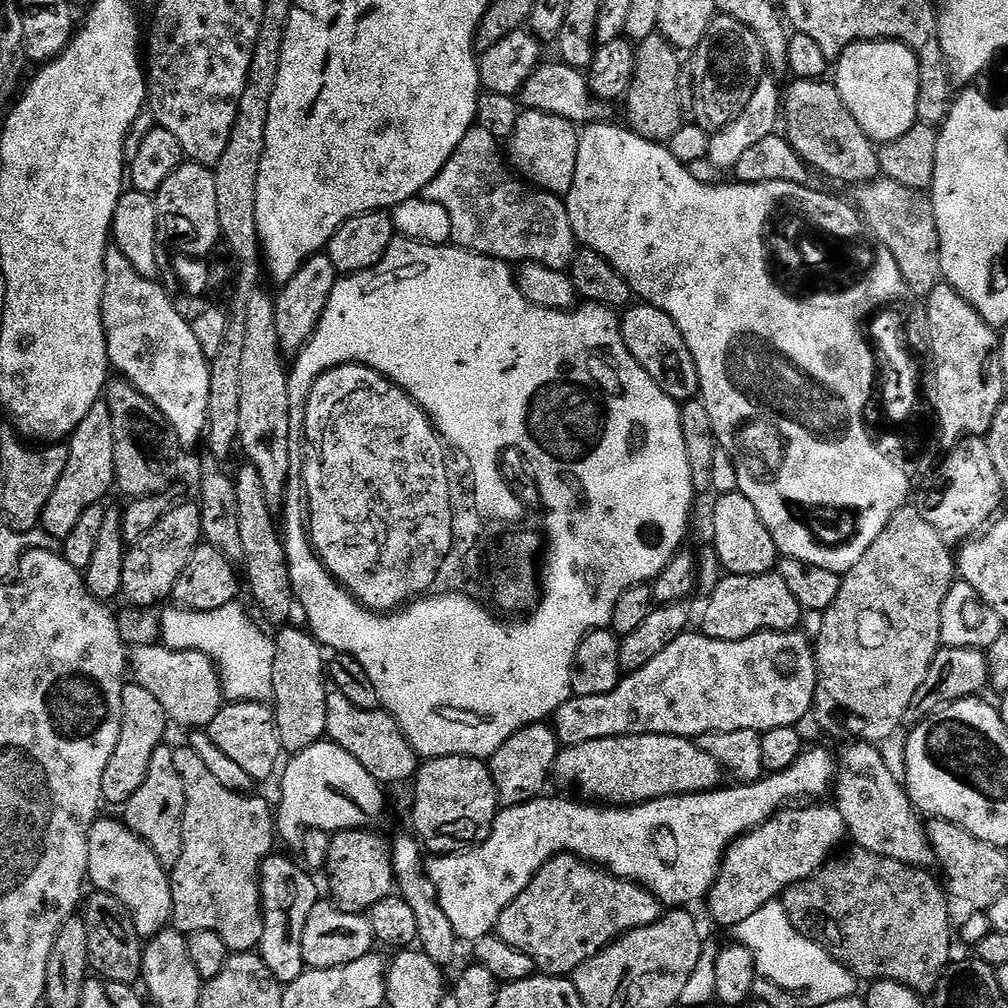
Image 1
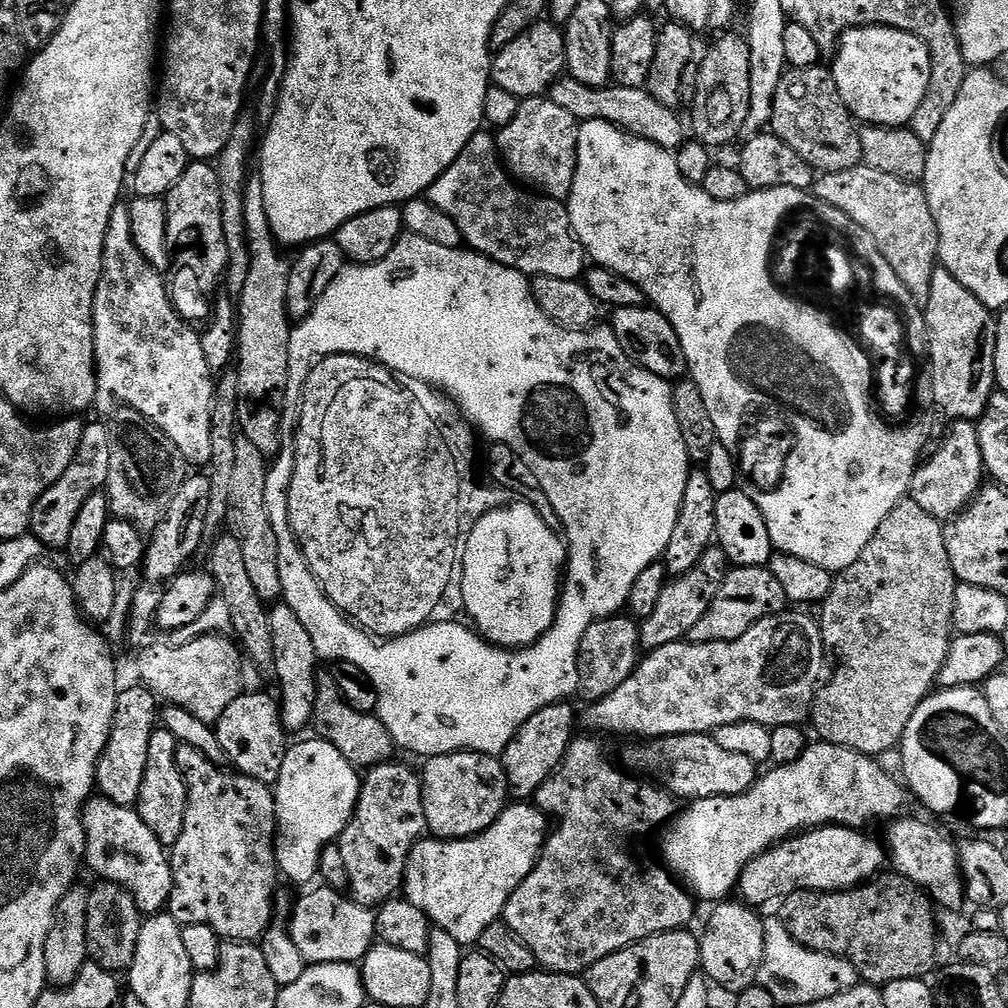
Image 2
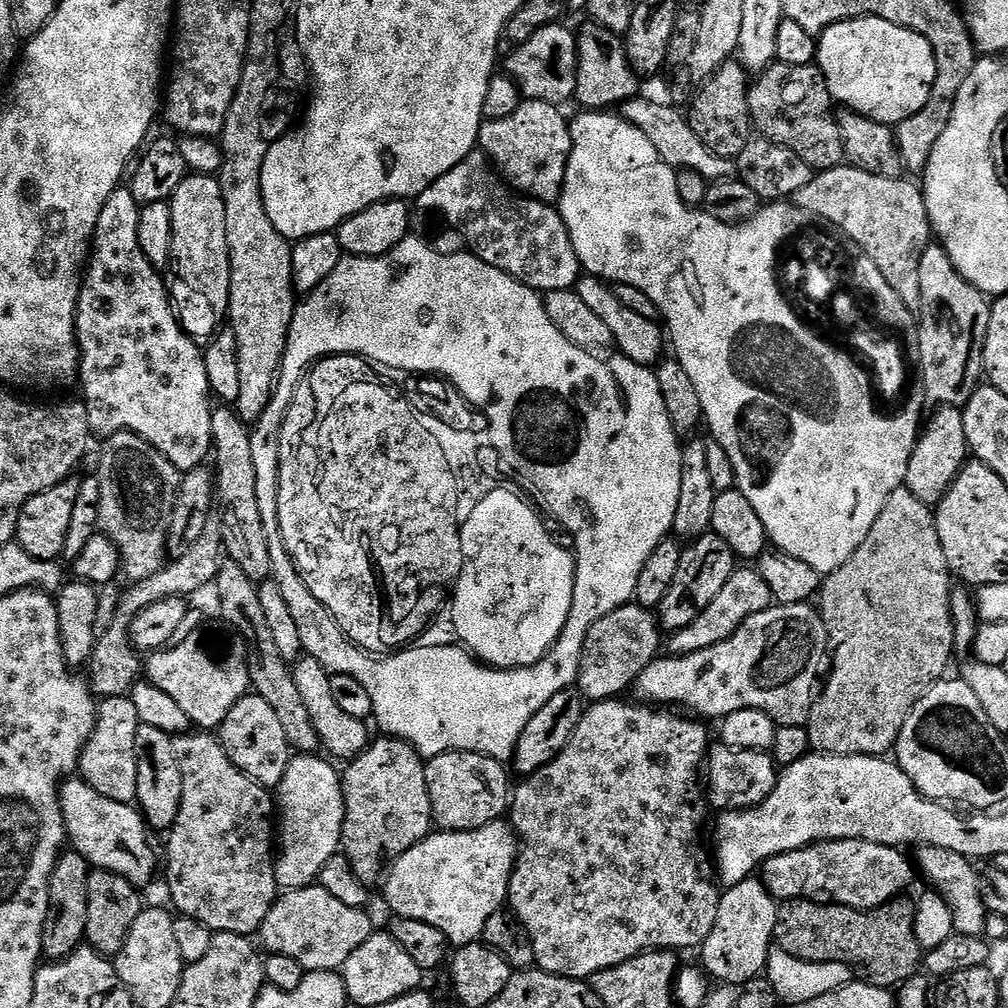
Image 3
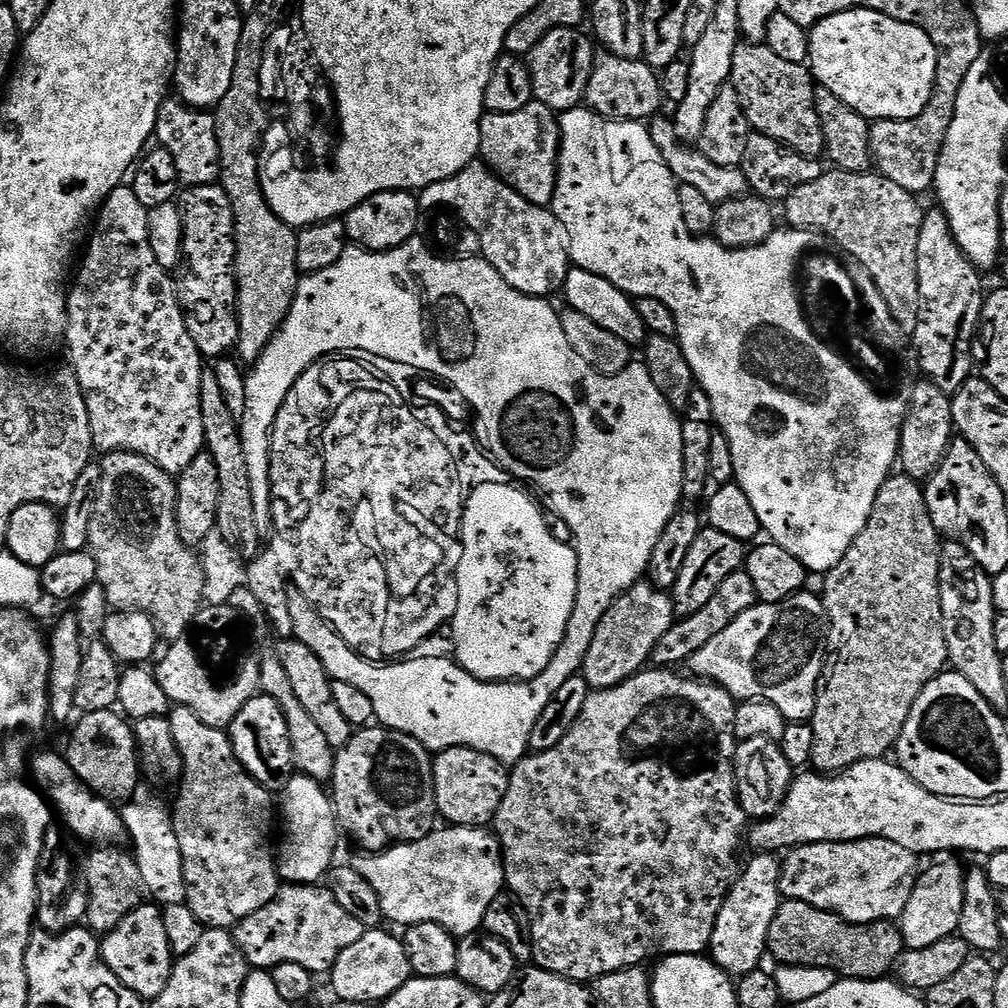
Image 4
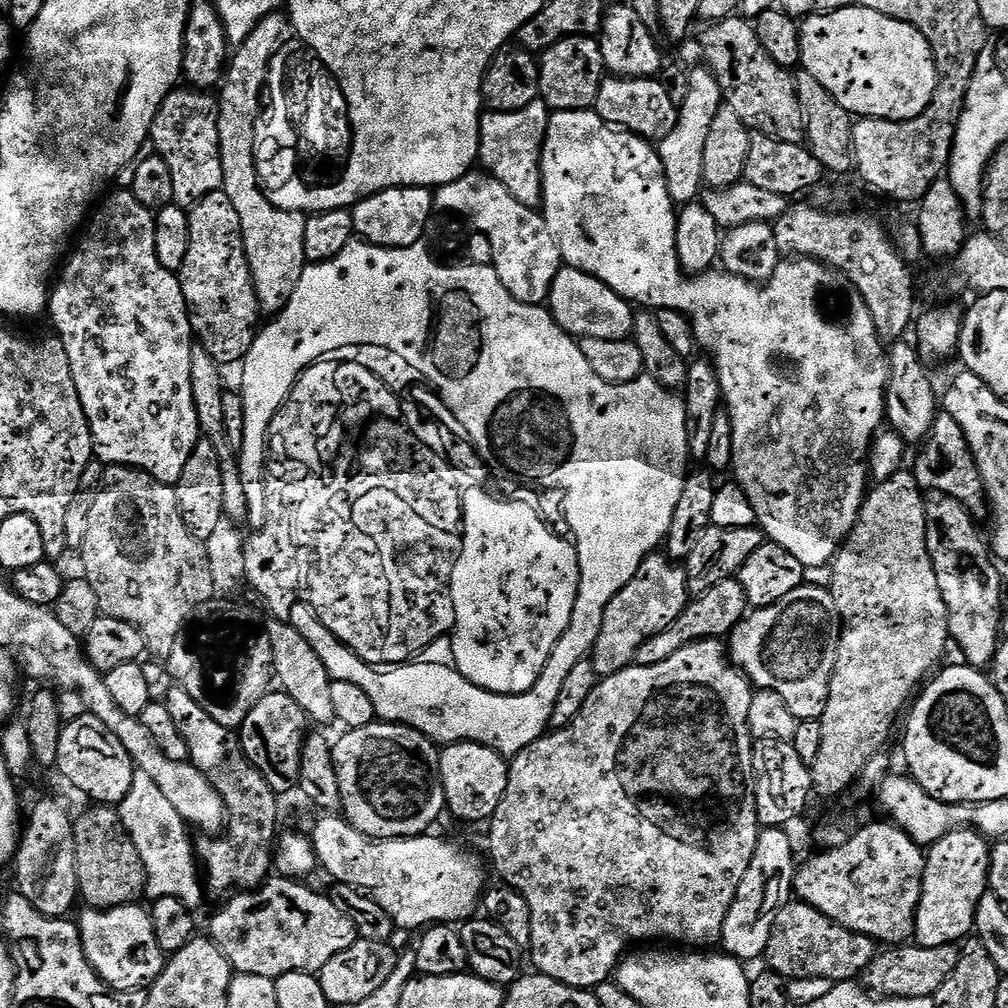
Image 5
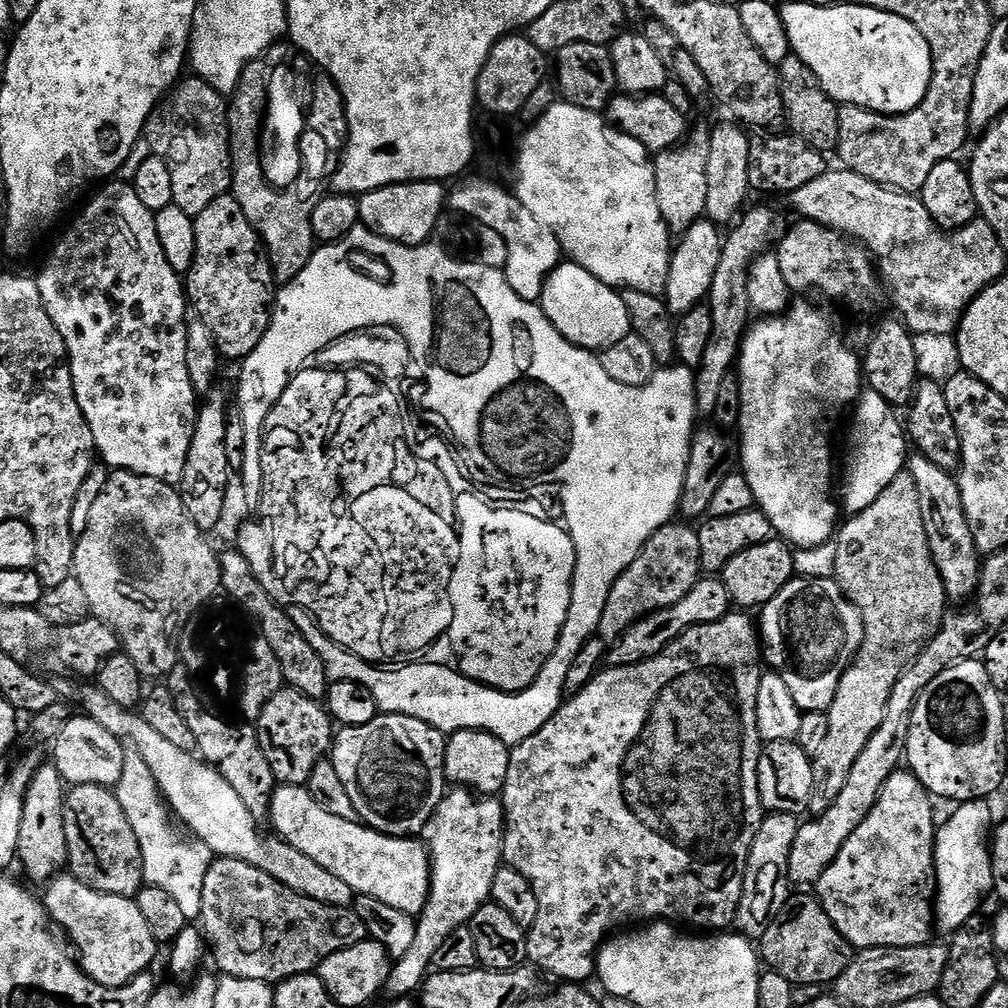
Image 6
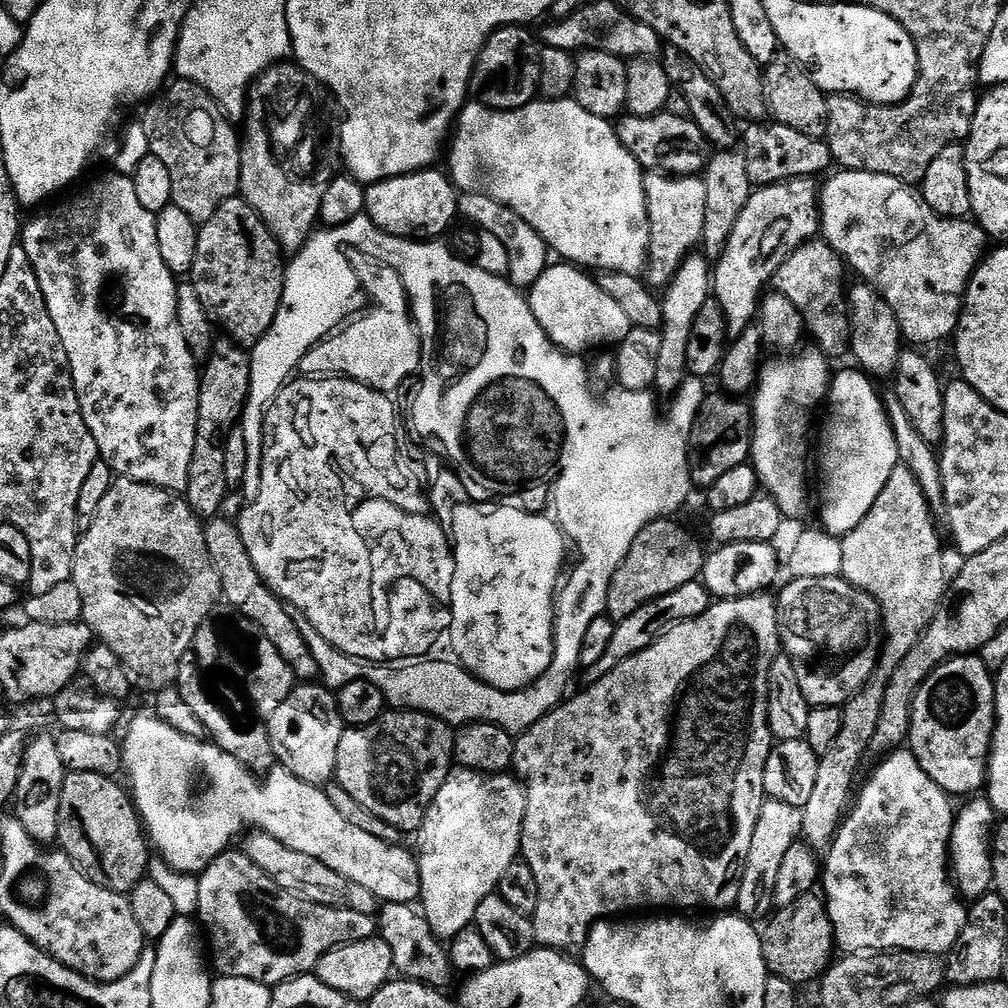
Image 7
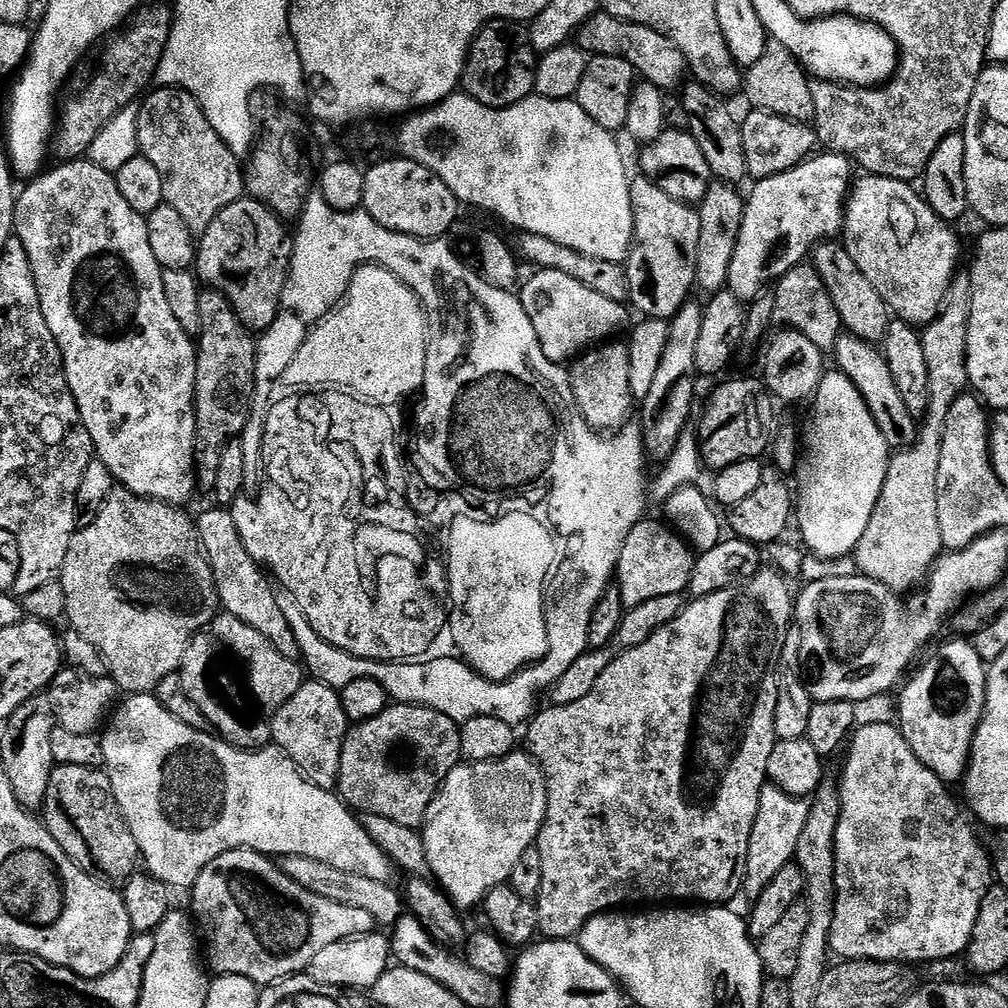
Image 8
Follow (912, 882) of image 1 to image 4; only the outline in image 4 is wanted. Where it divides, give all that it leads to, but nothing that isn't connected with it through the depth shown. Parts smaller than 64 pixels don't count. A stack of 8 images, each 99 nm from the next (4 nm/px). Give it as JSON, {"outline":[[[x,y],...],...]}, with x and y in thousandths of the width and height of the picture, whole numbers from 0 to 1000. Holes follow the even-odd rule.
{"outline":[[[779,892],[774,898],[772,907],[764,919],[762,928],[761,947],[777,958],[804,958],[805,960],[818,960],[827,962],[830,969],[842,972],[875,972],[882,967],[881,964],[890,959],[893,949],[897,947],[899,939],[894,925],[894,918],[883,913],[872,913],[866,917],[844,917],[835,912],[831,907],[812,903],[800,895]]]}

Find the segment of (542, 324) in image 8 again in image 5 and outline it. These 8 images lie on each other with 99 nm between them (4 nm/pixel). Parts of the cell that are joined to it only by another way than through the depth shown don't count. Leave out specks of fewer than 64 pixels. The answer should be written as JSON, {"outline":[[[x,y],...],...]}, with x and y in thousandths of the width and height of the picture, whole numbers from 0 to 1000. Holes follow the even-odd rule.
{"outline":[[[557,265],[556,270],[550,276],[542,302],[548,313],[552,316],[552,322],[568,335],[584,333],[585,335],[618,337],[627,332],[628,303],[620,295],[614,294],[605,284],[598,282],[591,274],[586,274],[575,266]]]}

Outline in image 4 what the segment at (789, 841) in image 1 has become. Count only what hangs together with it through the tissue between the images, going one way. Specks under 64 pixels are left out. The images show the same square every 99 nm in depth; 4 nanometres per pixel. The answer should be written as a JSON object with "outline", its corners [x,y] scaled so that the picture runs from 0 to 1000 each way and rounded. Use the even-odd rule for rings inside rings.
{"outline":[[[864,829],[861,833],[840,833],[826,837],[797,837],[777,850],[774,858],[774,884],[783,893],[800,895],[812,903],[831,907],[844,917],[866,917],[872,913],[892,914],[900,901],[911,870],[910,846]]]}

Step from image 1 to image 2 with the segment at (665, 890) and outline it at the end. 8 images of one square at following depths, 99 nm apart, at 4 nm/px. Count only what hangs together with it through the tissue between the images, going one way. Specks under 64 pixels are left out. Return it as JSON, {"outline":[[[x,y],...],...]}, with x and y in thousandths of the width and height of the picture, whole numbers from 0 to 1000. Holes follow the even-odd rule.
{"outline":[[[816,736],[803,737],[802,743],[798,745],[796,752],[792,752],[792,756],[763,761],[763,766],[751,772],[748,780],[740,784],[740,788],[686,795],[680,801],[683,803],[680,806],[678,803],[668,810],[658,822],[659,830],[655,833],[655,845],[660,853],[658,856],[664,866],[670,867],[678,874],[682,884],[686,885],[691,894],[721,894],[725,890],[722,888],[731,884],[742,856],[784,829],[822,819],[857,823],[860,822],[860,817],[865,817],[868,813],[883,815],[892,811],[896,807],[893,805],[900,800],[901,794],[903,795],[902,787],[892,773],[889,775],[879,763],[872,762],[869,758],[872,757],[866,751],[856,750],[855,747],[839,740]],[[508,796],[483,823],[464,833],[419,831],[405,849],[400,888],[456,938],[475,938],[478,923],[499,910],[506,887],[531,863],[545,828],[546,813],[541,807],[527,797]]]}

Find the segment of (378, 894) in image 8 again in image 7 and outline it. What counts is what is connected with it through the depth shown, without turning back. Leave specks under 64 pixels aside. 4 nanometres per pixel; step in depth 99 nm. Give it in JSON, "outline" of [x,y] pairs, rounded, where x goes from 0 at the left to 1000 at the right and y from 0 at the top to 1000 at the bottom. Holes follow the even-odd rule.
{"outline":[[[247,824],[241,830],[240,844],[248,851],[248,855],[252,855],[252,859],[256,859],[256,863],[260,863],[260,867],[264,867],[276,879],[280,879],[280,883],[288,883],[288,887],[319,899],[351,903],[355,907],[368,910],[374,908],[374,891],[371,887],[367,887],[367,883],[363,883],[363,879],[355,879],[355,875],[335,867],[335,863],[327,863],[323,855],[308,851],[308,847],[300,847],[297,843],[288,843],[288,839],[280,839],[280,835],[276,835],[276,831],[268,827]]]}

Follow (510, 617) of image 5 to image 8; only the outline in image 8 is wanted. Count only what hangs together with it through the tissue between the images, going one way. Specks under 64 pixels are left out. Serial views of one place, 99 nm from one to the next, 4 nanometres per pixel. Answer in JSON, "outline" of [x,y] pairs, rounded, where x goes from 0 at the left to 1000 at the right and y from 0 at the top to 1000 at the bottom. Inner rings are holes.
{"outline":[[[508,512],[507,515],[498,513],[495,520],[488,521],[455,516],[446,529],[448,548],[442,554],[442,563],[450,580],[449,618],[452,619],[452,635],[456,635],[456,651],[483,675],[504,675],[525,659],[539,655],[544,648],[542,618],[536,615],[536,578],[548,560],[548,537],[542,530],[543,525],[520,512]]]}

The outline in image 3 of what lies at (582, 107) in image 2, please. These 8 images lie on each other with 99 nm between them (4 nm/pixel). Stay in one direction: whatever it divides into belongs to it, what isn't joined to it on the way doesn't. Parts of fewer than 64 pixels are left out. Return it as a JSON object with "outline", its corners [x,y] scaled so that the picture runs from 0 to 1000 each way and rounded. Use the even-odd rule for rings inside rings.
{"outline":[[[633,93],[617,104],[617,117],[622,123],[637,129],[641,137],[645,137],[645,145],[651,150],[652,156],[668,169],[688,169],[703,181],[725,179],[731,174],[729,158],[708,153],[708,149],[704,149],[704,145],[700,145],[700,141],[696,141],[696,137],[688,133],[688,129],[683,123],[682,114],[666,102],[654,103],[651,99],[642,99],[639,93]]]}

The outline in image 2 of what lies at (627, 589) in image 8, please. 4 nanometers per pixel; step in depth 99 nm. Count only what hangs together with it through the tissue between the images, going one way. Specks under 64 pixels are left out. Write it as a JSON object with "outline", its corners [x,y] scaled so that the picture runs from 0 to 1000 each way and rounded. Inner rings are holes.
{"outline":[[[612,609],[603,611],[600,615],[591,615],[585,621],[585,625],[581,625],[581,629],[577,629],[577,637],[573,641],[573,653],[571,654],[573,681],[571,686],[574,693],[586,696],[601,692],[601,688],[609,688],[609,685],[613,685],[613,681],[617,681],[617,677],[621,677],[621,673],[625,673],[625,669],[631,664],[636,654],[635,620],[632,616],[622,609]]]}

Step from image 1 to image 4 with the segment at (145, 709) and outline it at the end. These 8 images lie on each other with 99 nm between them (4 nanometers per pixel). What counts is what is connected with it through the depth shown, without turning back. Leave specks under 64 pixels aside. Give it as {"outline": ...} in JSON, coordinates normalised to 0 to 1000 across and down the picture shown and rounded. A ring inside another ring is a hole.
{"outline":[[[118,705],[85,706],[74,715],[75,723],[67,734],[65,753],[73,768],[93,788],[103,794],[124,796],[141,778],[139,751],[135,744],[132,719]]]}

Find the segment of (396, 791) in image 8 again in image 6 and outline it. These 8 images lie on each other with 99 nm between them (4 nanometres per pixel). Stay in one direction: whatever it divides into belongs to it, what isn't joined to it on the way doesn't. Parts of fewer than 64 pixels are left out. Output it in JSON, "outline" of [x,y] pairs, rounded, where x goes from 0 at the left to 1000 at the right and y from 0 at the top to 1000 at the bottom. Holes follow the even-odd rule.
{"outline":[[[374,708],[365,718],[350,722],[338,721],[332,727],[327,753],[360,816],[372,825],[381,825],[385,829],[413,831],[420,826],[433,801],[440,795],[442,789],[440,753],[443,739],[441,727],[423,716],[415,716],[415,712]]]}

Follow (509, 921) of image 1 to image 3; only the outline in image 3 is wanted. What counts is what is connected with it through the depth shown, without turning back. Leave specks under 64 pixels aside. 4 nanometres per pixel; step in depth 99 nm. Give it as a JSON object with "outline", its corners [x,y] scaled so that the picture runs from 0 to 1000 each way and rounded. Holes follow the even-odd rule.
{"outline":[[[612,692],[588,697],[580,705],[577,716],[573,716],[573,724],[569,724],[563,740],[542,760],[538,760],[538,764],[534,764],[529,770],[519,771],[513,782],[511,779],[506,790],[506,816],[512,822],[514,844],[502,897],[508,908],[516,912],[524,925],[526,935],[530,938],[531,959],[537,964],[561,968],[566,972],[586,973],[589,966],[605,962],[625,950],[637,947],[638,944],[693,941],[694,938],[700,935],[704,923],[708,923],[708,915],[712,915],[716,881],[712,876],[712,866],[704,852],[703,842],[701,845],[693,837],[698,813],[701,812],[702,806],[704,807],[695,767],[694,770],[690,767],[693,762],[695,765],[699,761],[704,741],[702,722],[698,719],[701,717],[697,713],[688,712],[671,704],[660,704],[658,701],[644,700],[639,696],[622,698],[621,695],[622,693]]]}

